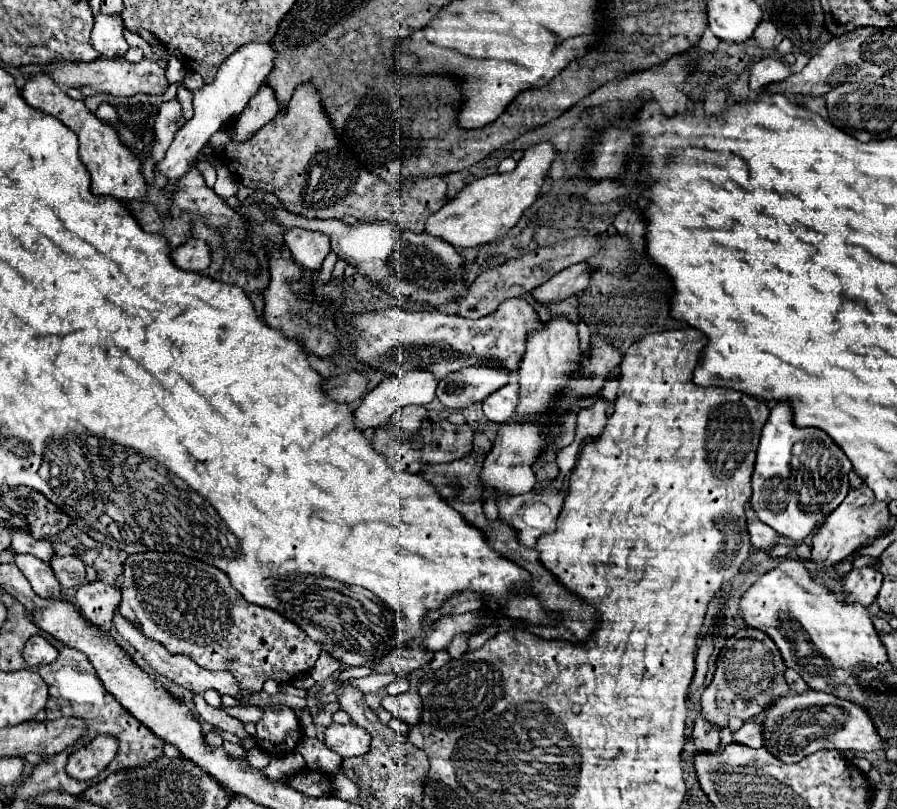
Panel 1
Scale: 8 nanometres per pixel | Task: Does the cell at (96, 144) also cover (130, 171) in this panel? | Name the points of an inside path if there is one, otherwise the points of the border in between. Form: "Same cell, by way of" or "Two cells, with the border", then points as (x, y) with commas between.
Same cell, by way of (121, 172)

